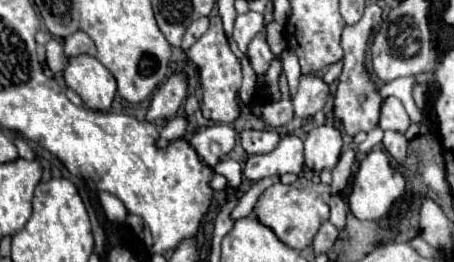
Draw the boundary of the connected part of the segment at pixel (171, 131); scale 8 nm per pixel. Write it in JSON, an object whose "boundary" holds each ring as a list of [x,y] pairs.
{"boundary":[[[176,117],[176,119],[170,119],[162,129],[160,129],[160,137],[156,141],[156,147],[164,149],[168,147],[168,143],[184,137],[186,133],[186,119],[184,117]]]}

